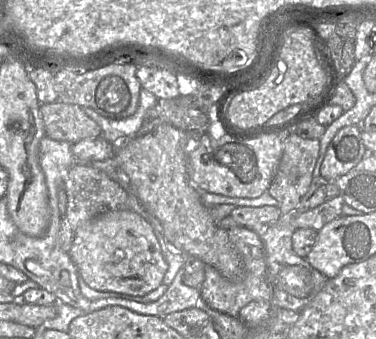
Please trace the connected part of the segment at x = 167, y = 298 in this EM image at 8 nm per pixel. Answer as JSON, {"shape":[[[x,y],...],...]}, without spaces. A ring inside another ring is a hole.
{"shape":[[[182,267],[166,292],[155,302],[141,303],[128,299],[107,298],[104,301],[89,305],[88,313],[107,306],[118,305],[139,314],[164,318],[172,312],[193,308],[200,298],[200,290],[186,285],[183,282],[183,275],[184,269]]]}

